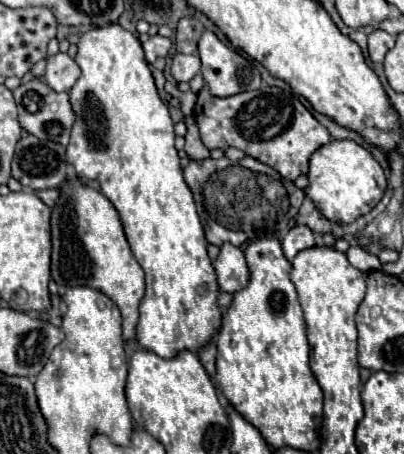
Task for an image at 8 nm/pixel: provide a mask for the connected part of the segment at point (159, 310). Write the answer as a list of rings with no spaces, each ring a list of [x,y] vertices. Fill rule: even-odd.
[[[107,25],[107,27],[97,27],[97,29],[91,29],[87,31],[81,41],[79,41],[79,51],[77,51],[77,65],[81,69],[81,77],[77,79],[77,83],[73,85],[71,93],[69,93],[69,103],[75,111],[75,123],[73,123],[73,131],[71,131],[71,141],[67,145],[67,161],[75,167],[75,173],[79,179],[87,179],[87,177],[95,177],[101,185],[101,193],[113,203],[113,207],[117,209],[119,217],[121,217],[121,223],[123,223],[123,229],[125,229],[125,237],[131,245],[131,251],[135,255],[135,259],[139,261],[139,265],[143,267],[145,271],[145,283],[147,283],[147,291],[145,291],[145,297],[141,301],[141,307],[139,307],[139,323],[137,323],[137,341],[141,347],[157,353],[159,357],[175,357],[179,351],[183,349],[189,349],[189,351],[199,351],[203,345],[209,343],[209,339],[213,335],[217,335],[219,327],[221,327],[221,317],[223,317],[223,311],[217,307],[217,295],[219,295],[219,287],[217,287],[217,275],[215,275],[215,269],[211,265],[211,259],[207,255],[207,241],[205,241],[205,233],[203,233],[203,225],[199,221],[199,215],[195,211],[195,203],[193,203],[193,195],[183,179],[183,171],[181,171],[181,165],[179,165],[179,155],[177,155],[177,149],[173,145],[175,141],[175,133],[173,133],[173,121],[171,121],[171,115],[169,115],[169,109],[167,105],[161,101],[159,93],[157,93],[157,87],[155,87],[155,79],[151,75],[151,69],[145,61],[145,55],[143,55],[143,47],[139,43],[139,39],[135,35],[131,35],[129,31],[125,31],[121,25]]]

